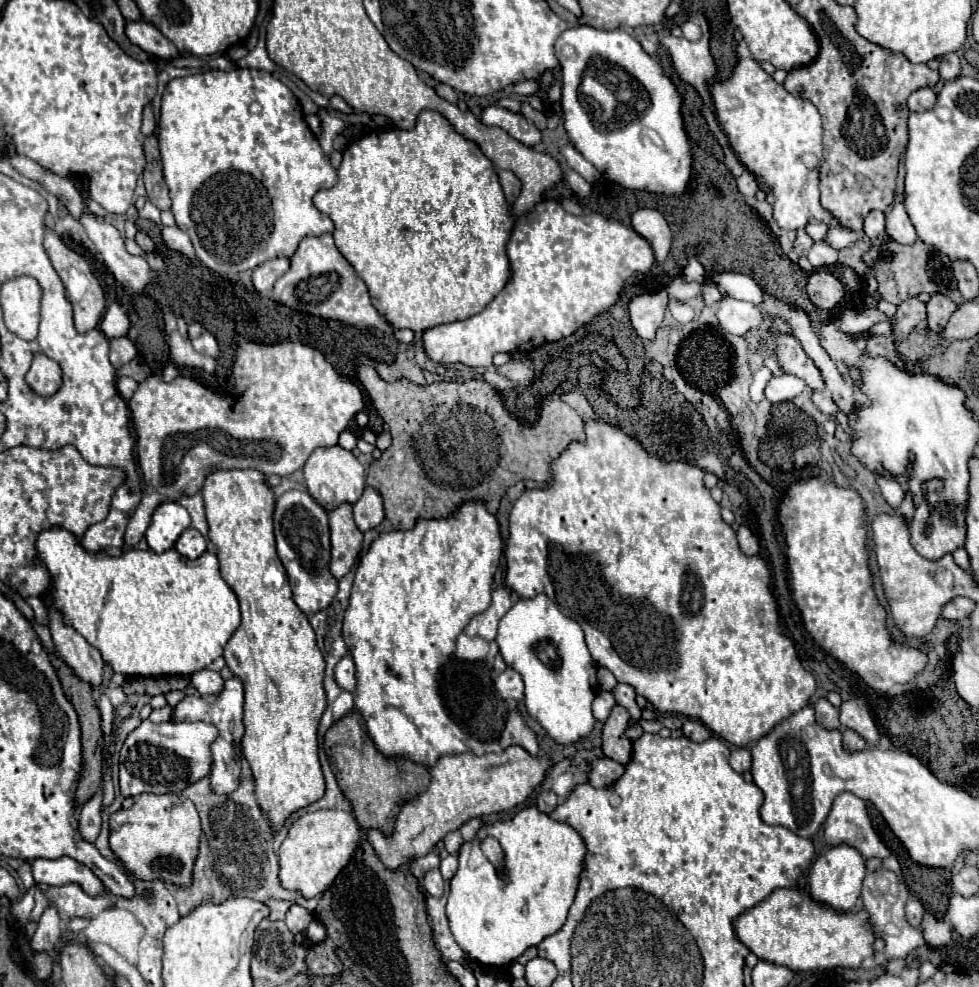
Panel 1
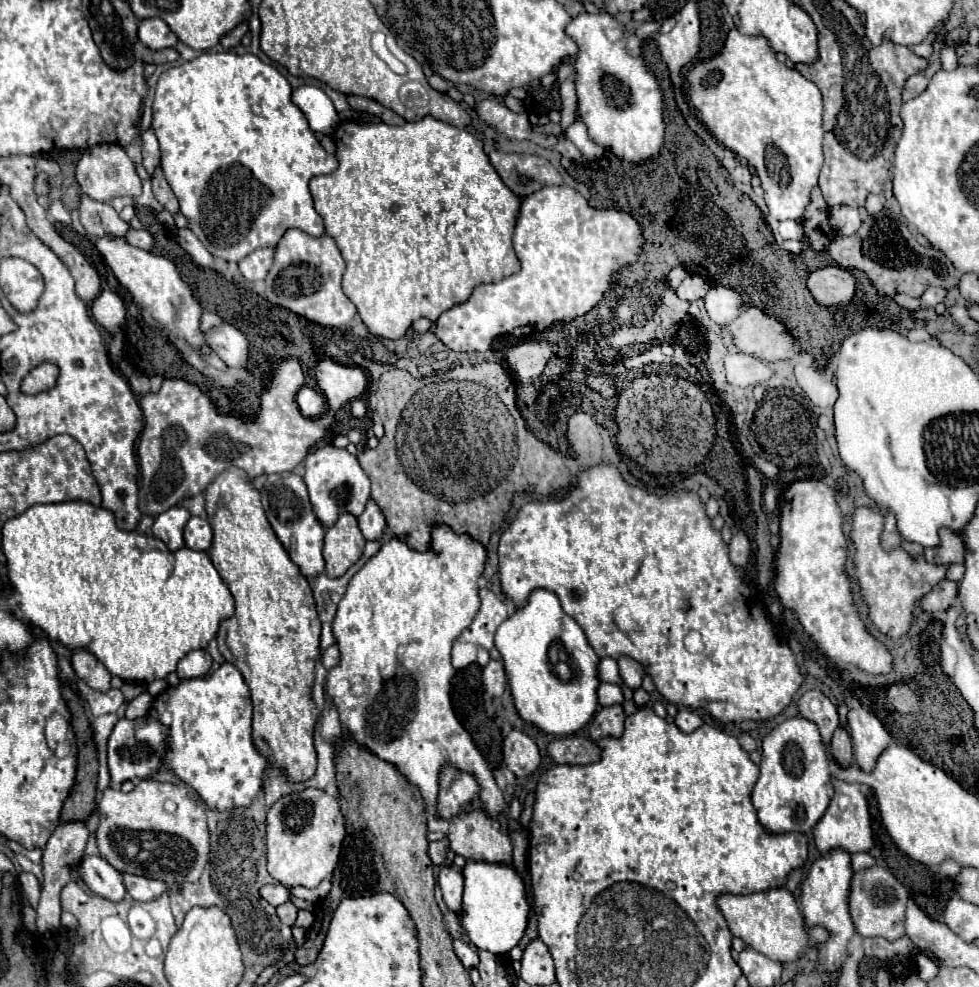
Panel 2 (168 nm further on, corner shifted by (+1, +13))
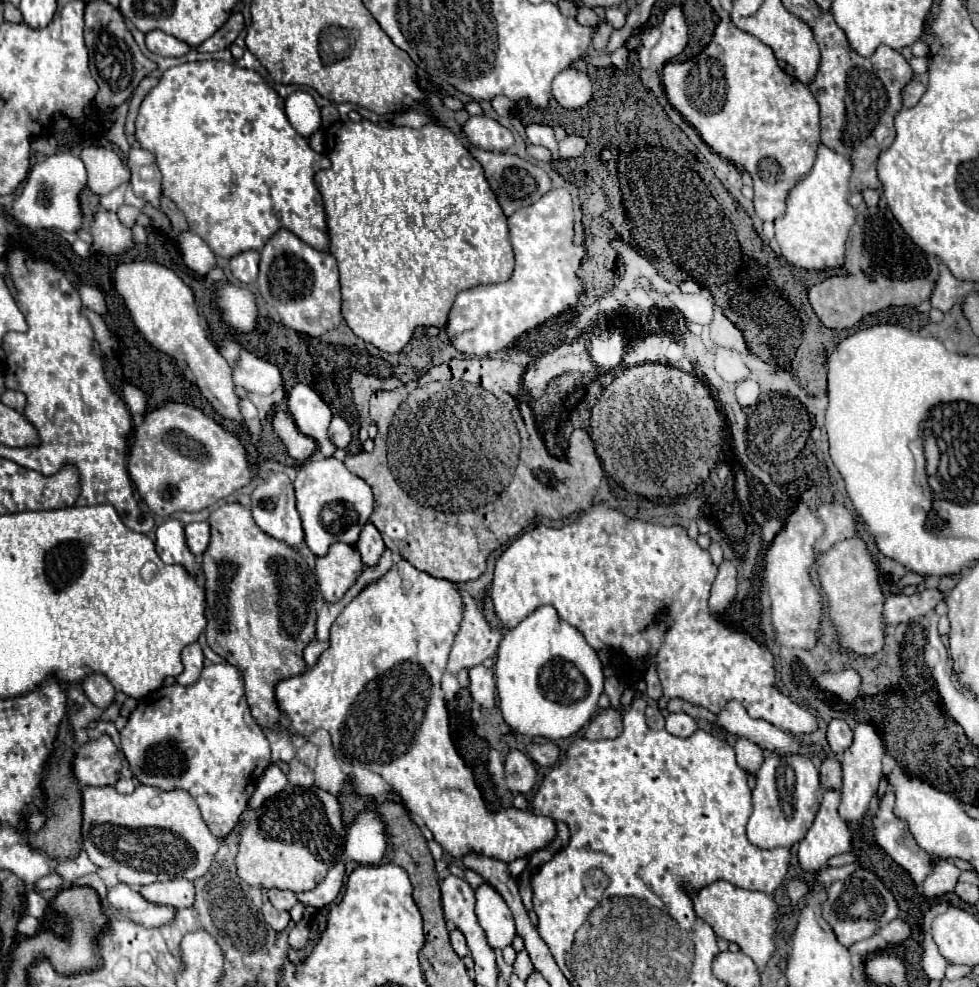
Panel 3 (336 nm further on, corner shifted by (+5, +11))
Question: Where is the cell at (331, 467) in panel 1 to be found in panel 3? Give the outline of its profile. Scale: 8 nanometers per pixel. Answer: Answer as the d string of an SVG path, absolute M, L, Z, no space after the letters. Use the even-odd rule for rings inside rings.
M335 457L303 463L295 479L295 497L303 521L305 543L315 555L325 555L329 545L335 541L355 545L361 527L369 521L373 511L371 487L361 477L353 475L345 463Z

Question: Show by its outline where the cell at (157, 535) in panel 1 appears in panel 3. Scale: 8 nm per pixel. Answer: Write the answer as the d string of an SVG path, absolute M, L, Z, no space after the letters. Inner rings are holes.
M169 519L157 527L155 547L157 547L157 555L165 563L181 563L183 567L187 567L187 571L191 575L201 573L201 567L193 561L193 553L185 545L185 533L183 533L183 525L179 521Z

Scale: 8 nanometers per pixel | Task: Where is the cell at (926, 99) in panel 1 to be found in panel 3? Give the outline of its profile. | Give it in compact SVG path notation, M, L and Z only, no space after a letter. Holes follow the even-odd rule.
M915 79L909 81L905 85L905 89L903 89L903 107L913 107L921 99L923 93L925 93L925 85L923 83L919 83Z

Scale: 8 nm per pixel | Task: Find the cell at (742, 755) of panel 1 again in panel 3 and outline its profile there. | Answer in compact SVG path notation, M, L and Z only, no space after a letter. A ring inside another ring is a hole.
M739 737L735 743L735 753L737 753L737 763L745 769L745 771L757 771L759 765L763 763L763 751L759 745Z

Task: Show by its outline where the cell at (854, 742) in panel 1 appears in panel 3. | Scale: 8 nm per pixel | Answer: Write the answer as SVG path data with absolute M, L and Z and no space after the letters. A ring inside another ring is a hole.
M827 755L819 769L821 785L827 789L841 789L843 777L841 777L841 761L835 755Z

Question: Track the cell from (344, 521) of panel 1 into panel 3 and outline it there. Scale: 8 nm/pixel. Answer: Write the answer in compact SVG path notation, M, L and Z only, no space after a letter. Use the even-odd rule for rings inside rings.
M335 541L327 555L315 557L315 575L319 579L319 589L325 601L337 601L355 583L363 569L359 561L359 551L353 545L343 545Z

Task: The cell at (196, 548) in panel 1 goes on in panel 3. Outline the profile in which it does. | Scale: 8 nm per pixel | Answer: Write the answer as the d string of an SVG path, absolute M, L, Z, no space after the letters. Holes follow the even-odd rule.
M191 523L185 525L187 547L193 555L201 555L209 545L209 523Z

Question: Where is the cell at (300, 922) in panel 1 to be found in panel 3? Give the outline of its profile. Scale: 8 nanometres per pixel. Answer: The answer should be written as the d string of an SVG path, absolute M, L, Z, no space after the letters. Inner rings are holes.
M265 901L263 903L263 917L265 917L265 921L275 929L275 931L283 931L287 925L289 925L289 921L291 921L291 917L289 917L289 911L279 911L279 909L275 909L269 901Z

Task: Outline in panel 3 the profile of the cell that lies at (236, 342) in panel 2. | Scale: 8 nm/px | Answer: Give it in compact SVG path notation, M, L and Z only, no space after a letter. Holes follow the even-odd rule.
M241 349L239 359L231 369L231 375L235 385L259 395L269 395L281 385L279 369L267 361L261 361L247 349Z

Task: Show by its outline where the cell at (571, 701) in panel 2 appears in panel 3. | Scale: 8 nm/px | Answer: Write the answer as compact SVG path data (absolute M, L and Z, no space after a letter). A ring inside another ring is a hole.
M541 605L529 617L525 617L517 627L509 629L497 649L497 663L495 663L495 681L499 691L499 703L503 719L509 727L517 733L529 737L547 737L556 741L563 737L571 737L581 727L585 727L595 709L597 699L603 693L603 673L601 673L601 659L591 645L587 645L583 633L573 625L567 625L551 605ZM553 659L569 661L573 665L589 665L589 691L587 697L579 701L559 703L549 701L541 687L539 687L539 673L541 667Z

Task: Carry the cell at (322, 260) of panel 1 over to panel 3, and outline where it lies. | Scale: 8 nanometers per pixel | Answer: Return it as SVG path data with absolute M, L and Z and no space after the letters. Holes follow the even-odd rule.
M279 229L263 247L259 261L259 293L273 305L283 325L311 335L321 337L341 325L341 289L339 289L339 267L329 251L313 249L303 243L297 235L287 229Z

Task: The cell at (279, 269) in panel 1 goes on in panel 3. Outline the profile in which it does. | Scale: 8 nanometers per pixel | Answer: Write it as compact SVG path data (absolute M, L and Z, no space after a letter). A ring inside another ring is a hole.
M245 251L231 259L231 273L245 285L253 285L259 273L259 251Z

